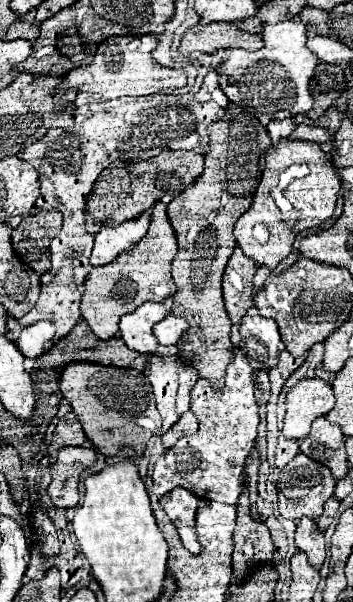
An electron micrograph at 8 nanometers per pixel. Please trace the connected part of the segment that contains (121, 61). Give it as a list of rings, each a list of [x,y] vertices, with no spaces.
[[[154,34],[110,36],[98,44],[98,50],[90,66],[72,68],[70,72],[62,76],[60,88],[74,88],[76,90],[74,106],[82,108],[90,102],[104,102],[104,100],[120,98],[120,96],[144,96],[144,94],[156,94],[166,88],[186,86],[184,72],[164,68],[152,60],[150,52],[156,48],[156,42],[158,40]]]

